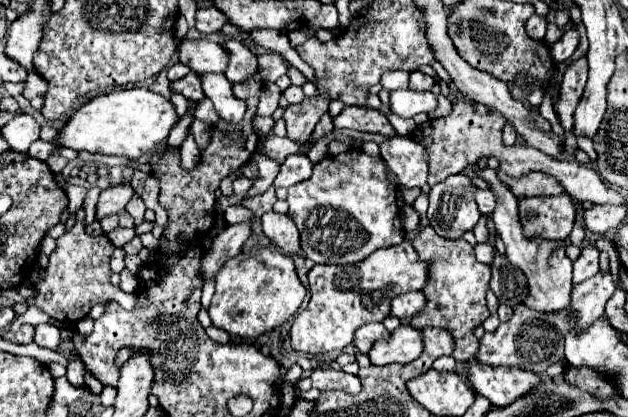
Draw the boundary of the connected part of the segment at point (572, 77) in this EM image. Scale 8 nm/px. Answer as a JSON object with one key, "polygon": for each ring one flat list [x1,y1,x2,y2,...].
{"polygon":[[583,55,581,59,575,59,567,65,563,73,563,81,561,81,561,97,559,97,559,103,555,105,559,123,563,125,565,135,567,135,565,141,573,139,569,129,573,125,573,111,579,103,579,97,583,95,585,83,587,83,587,57]]}

